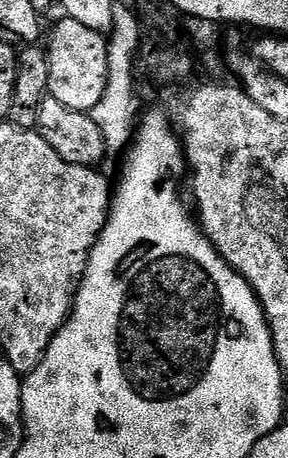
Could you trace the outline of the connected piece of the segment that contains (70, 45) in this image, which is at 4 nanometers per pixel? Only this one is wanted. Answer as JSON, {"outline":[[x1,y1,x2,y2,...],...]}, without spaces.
{"outline":[[65,17,62,23,53,31,53,36,47,42,49,53,49,68,51,69,52,98,63,101,76,111,92,112,96,103,103,97,103,89,107,89,107,73,109,72,109,41,104,34,87,29,87,25,79,25,79,21]]}

